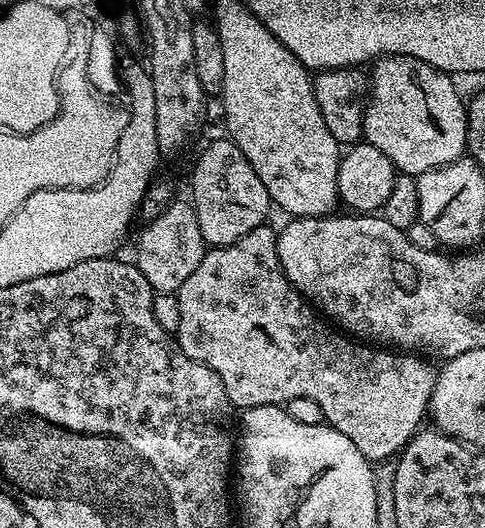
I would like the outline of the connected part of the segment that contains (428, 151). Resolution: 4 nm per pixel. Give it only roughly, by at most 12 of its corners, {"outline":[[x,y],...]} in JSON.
{"outline":[[415,56],[372,63],[364,141],[403,174],[467,150],[467,102]]}

